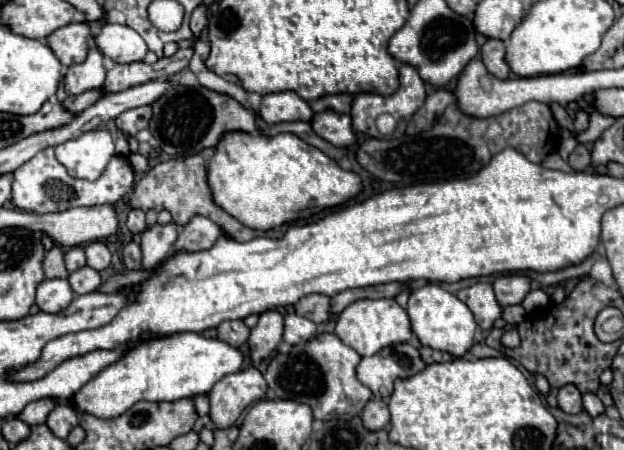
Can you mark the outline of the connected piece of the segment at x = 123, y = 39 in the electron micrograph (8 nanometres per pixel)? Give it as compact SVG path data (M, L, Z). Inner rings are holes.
M109 22L103 24L101 34L95 36L95 44L105 56L111 56L119 64L139 62L147 54L145 40L133 28Z

